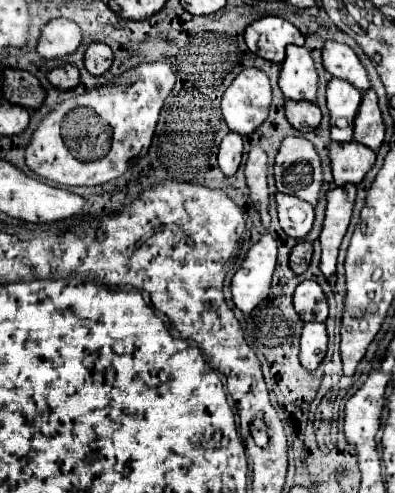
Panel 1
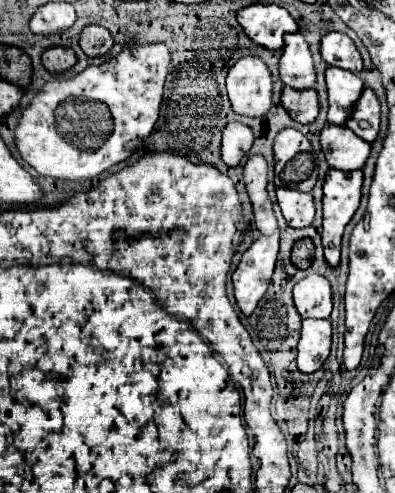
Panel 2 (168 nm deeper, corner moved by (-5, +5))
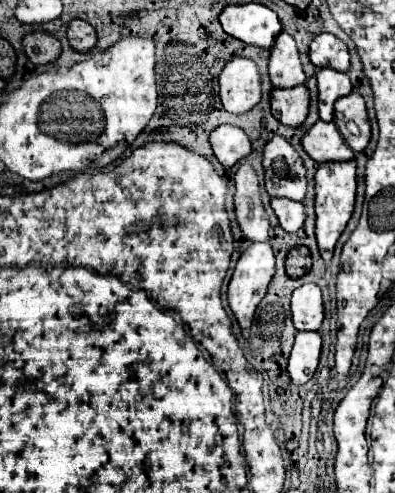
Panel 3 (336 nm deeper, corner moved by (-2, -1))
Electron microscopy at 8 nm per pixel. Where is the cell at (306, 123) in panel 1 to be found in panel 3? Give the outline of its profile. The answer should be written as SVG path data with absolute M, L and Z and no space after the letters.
M305 86L273 88L271 114L285 126L301 126L309 112L309 90Z

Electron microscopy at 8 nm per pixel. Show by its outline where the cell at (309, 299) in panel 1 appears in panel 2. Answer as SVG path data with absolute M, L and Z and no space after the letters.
M318 274L306 276L294 286L294 304L302 318L328 318L332 312L330 282Z

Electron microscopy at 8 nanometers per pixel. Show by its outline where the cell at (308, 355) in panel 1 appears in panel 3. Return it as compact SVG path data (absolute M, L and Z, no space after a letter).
M297 332L295 344L289 356L289 378L293 384L305 384L317 370L321 354L321 334L319 332Z

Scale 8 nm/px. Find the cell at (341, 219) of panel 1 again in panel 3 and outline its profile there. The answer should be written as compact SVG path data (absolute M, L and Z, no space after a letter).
M325 162L317 168L315 174L315 234L321 258L325 262L331 260L335 242L339 240L341 232L345 230L355 204L355 162Z

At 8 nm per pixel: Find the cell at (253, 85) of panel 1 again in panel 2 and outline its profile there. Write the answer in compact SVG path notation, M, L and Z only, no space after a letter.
M256 56L240 58L226 76L226 90L236 114L264 118L272 104L272 76Z

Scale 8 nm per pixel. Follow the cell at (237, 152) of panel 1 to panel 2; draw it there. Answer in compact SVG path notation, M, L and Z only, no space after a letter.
M238 122L228 124L222 134L222 160L228 166L238 166L244 154L250 150L252 140L254 136L248 126L238 124Z

